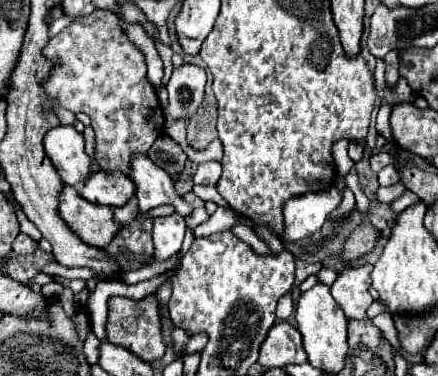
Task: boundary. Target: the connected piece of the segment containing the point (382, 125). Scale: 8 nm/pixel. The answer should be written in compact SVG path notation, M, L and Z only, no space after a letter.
M383 104L379 108L379 114L377 114L377 132L383 136L383 138L393 138L391 136L391 128L389 128L389 116L391 116L391 108L387 104Z

